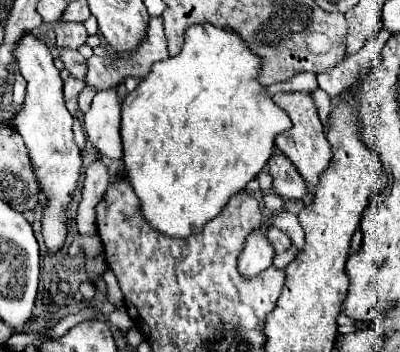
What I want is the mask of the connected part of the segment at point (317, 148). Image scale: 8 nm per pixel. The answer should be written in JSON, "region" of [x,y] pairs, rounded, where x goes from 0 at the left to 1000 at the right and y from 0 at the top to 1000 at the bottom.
{"region":[[[693,264],[683,276],[683,287],[728,332],[728,349],[733,349],[733,361],[718,378],[703,378],[688,395],[688,412],[708,440],[718,440],[733,457],[733,469],[743,474],[743,486],[753,491],[753,503],[768,526],[773,560],[783,560],[783,548],[798,526],[798,497],[823,474],[823,457],[833,446],[828,412],[808,378],[808,355],[803,355],[798,327],[793,327],[793,304],[788,304],[773,264]]]}

